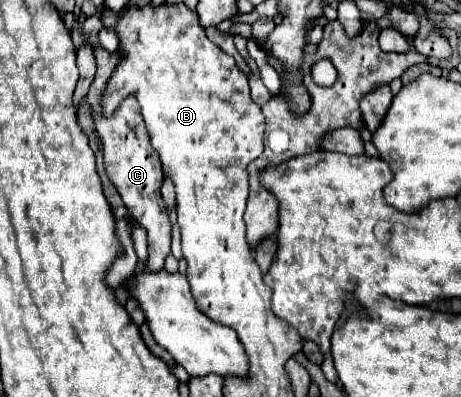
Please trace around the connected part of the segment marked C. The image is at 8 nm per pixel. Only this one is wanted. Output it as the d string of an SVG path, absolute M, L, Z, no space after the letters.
M100 45L94 47L94 57L96 57L96 77L94 83L90 85L88 91L88 103L92 107L94 115L94 125L102 141L104 149L104 165L110 181L118 189L122 201L126 203L128 215L134 217L146 231L148 231L148 267L150 269L160 269L164 267L164 259L170 253L170 231L172 225L168 221L166 205L160 197L160 185L162 185L162 169L160 169L160 159L156 157L156 151L150 147L148 141L148 131L144 129L144 121L140 115L140 105L134 97L128 97L128 105L120 107L118 113L114 113L110 119L106 119L100 111L100 97L104 91L104 85L116 67L118 53L108 53Z

